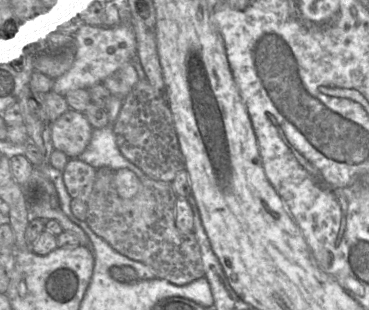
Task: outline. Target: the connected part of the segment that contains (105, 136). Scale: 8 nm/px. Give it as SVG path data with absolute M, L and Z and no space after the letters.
M112 125L94 128L90 142L85 150L76 158L91 165L95 169L109 167L113 171L127 168L134 172L138 178L143 177L139 167L127 159L119 150Z

